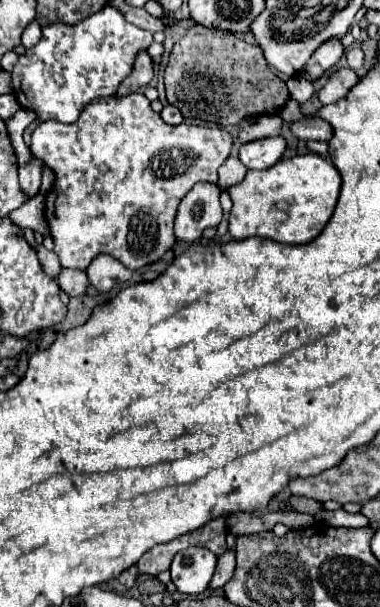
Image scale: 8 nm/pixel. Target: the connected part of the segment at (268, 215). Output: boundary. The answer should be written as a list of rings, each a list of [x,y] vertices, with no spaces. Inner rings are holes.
[[[305,153],[279,159],[277,165],[265,171],[247,171],[245,179],[227,191],[233,201],[229,213],[231,237],[261,237],[285,245],[303,245],[313,241],[331,219],[341,191],[341,175],[329,159]]]

